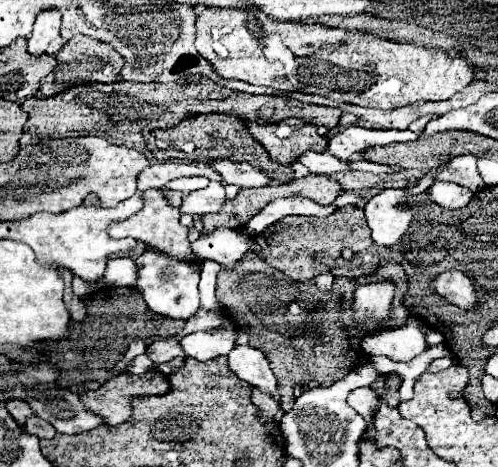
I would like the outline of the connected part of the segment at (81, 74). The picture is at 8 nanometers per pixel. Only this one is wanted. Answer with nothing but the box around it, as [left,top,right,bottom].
[40,34,124,96]

